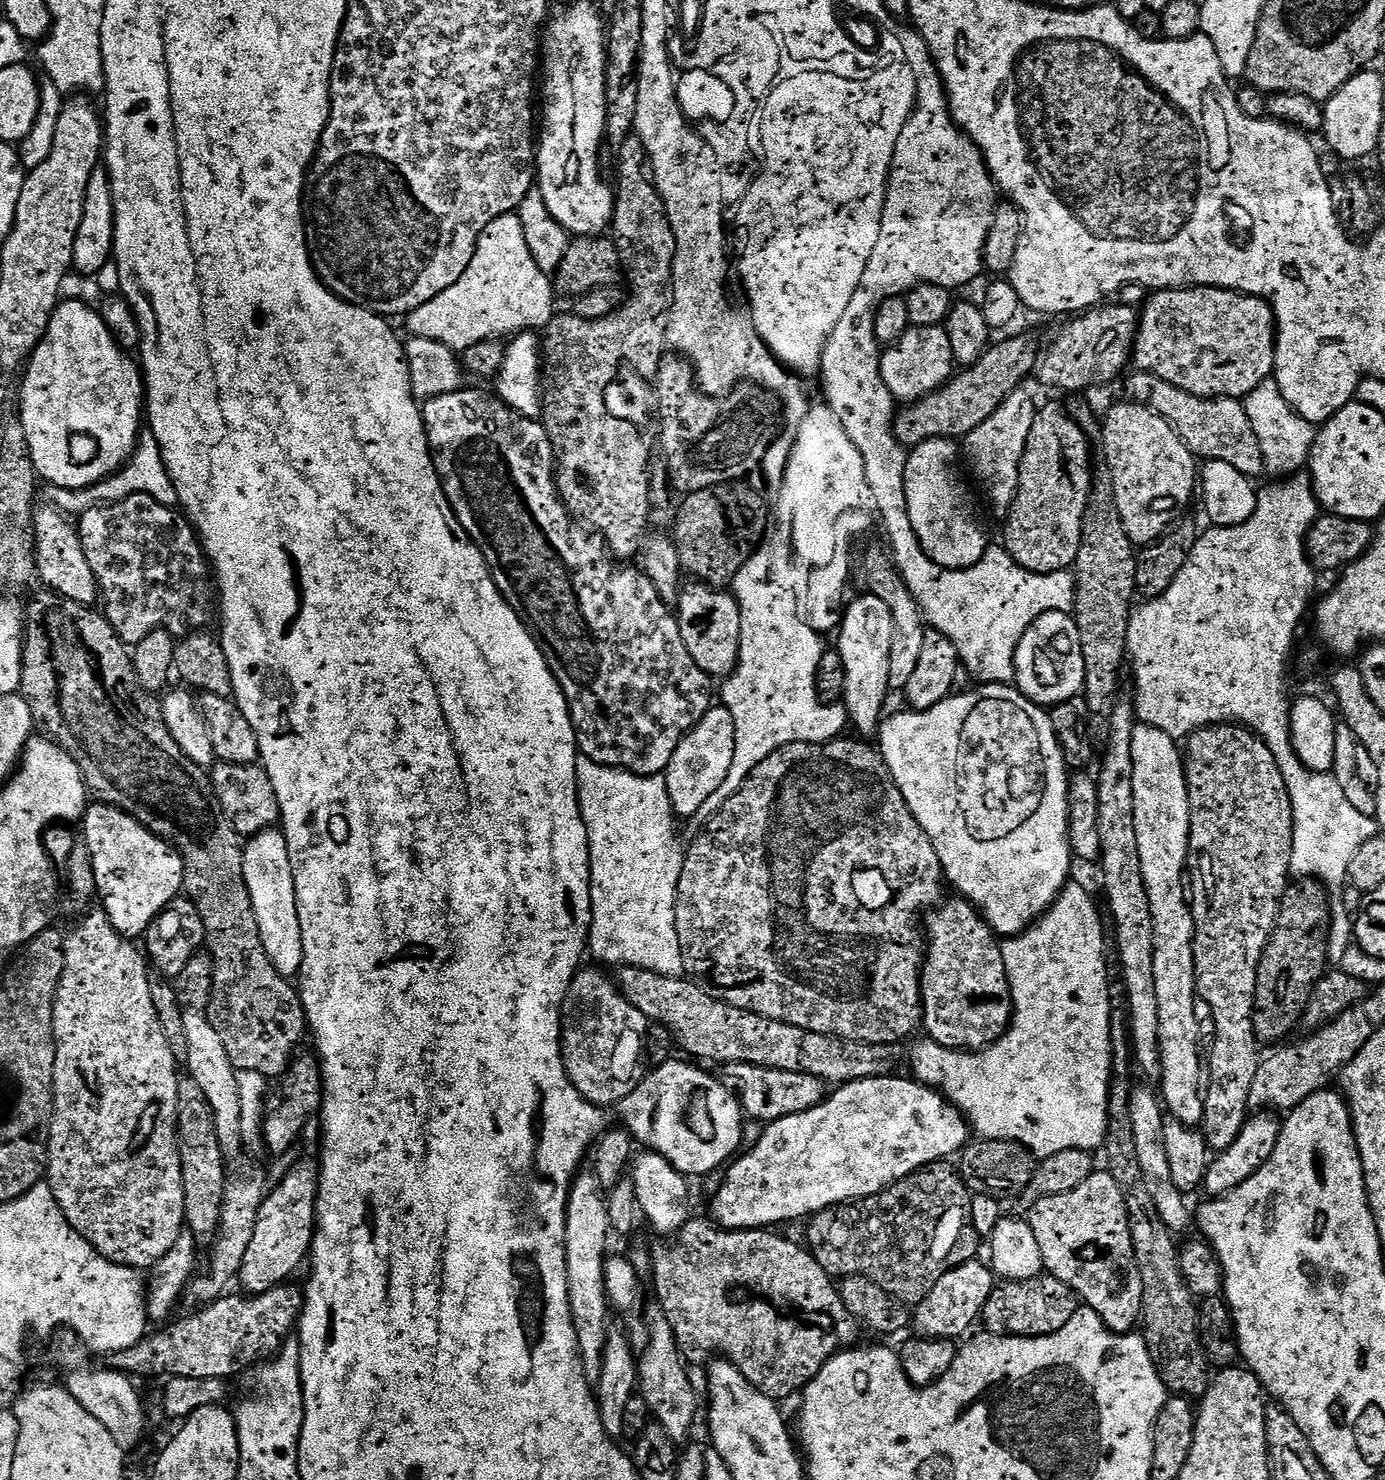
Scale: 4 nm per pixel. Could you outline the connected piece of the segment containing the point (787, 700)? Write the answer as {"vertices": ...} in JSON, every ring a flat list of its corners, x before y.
{"vertices":[[755,553,751,559,743,563,736,572,732,583,732,594,739,606,739,618,737,620,740,630,740,656,736,659,736,669,732,675,723,681,724,700,723,707,727,708,734,720,736,741,734,742,734,760,730,762,730,768,726,774,726,780,706,802,702,802,699,815,710,818,726,803,735,792,740,789,742,782,774,750,778,750,787,744,806,742,807,744,827,744,828,741,837,739,844,726,846,728,847,715,843,703,822,704,816,691,816,671,822,666,824,656,824,644,821,633,808,629,802,619,798,618,797,601,792,594,786,591,772,588,772,580,769,579,768,570,773,570,772,558,760,556]]}

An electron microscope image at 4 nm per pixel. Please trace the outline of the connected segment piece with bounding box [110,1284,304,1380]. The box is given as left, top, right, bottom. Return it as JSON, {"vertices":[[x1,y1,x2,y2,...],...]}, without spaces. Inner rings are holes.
{"vertices":[[283,1284,258,1296,232,1296,228,1294,220,1297,207,1307,188,1314,188,1317,164,1328,161,1332,153,1331,145,1335,134,1346,130,1346,121,1352,113,1352,110,1356,110,1364,115,1371,123,1372,129,1377,136,1376,173,1376,184,1378,202,1378,203,1380,228,1380,230,1376,236,1376,248,1368,271,1359,278,1351,284,1338,293,1330,299,1321,300,1312,304,1304,303,1291,294,1284]]}

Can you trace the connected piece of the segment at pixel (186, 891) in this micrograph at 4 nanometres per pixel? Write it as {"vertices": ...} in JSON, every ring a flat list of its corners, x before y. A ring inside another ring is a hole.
{"vertices":[[44,594,48,596,40,596,37,600,32,600,26,604,24,613,24,639,22,641,22,655,20,658,20,691,35,717,35,723,46,731,52,732,56,728,56,723,59,722,64,727,64,733,61,734,58,744,61,749,70,757,73,765,78,769,89,793,104,791,109,801,115,807,124,809,128,815,135,818,138,823,144,828,149,828,159,840,165,840,175,848,176,853,182,860,184,867,184,884,182,892,187,899,191,900,196,905,200,921,204,927,204,938,206,941,207,955,212,958,212,997,206,1009,206,1017,208,1019,208,1028,214,1033,214,1036,222,1040,222,1046,226,1046,226,1054,230,1058,232,1067,242,1071,256,1071,265,1078,283,1077,288,1070,288,1065,293,1059,296,1047,300,1044,300,1039,305,1039,306,1036,306,1017,304,1008,300,1004,300,994,295,987,292,988,287,979,278,974,274,970,264,947,262,946,262,938,258,934,258,922,254,918,254,910,250,902,250,894,246,890,246,882,244,881,244,849,242,847,241,837,236,835,236,832,228,821,224,819,220,809,216,806,216,797,212,794,212,786,209,777,205,775,201,769,182,754,180,747,174,742,174,738,170,734,168,727,164,722,164,709,161,701,155,695,149,694,143,690,137,683,135,674,132,670,132,658,129,649,120,637,116,635,116,631,110,626,108,619,99,611,93,610,91,607,79,604,78,602,70,602,64,596,55,594],[40,692,57,692,60,695,60,704,56,700,51,700,50,697,44,696,40,700]]}

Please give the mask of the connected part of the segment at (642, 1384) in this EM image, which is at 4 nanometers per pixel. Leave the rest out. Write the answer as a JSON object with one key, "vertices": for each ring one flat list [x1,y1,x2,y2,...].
{"vertices":[[653,1310,648,1316,648,1341,644,1344,644,1353,638,1356,638,1396,652,1411,651,1419,660,1424,674,1442,686,1439,696,1420,696,1392,687,1370,676,1347,670,1322,663,1312]]}

